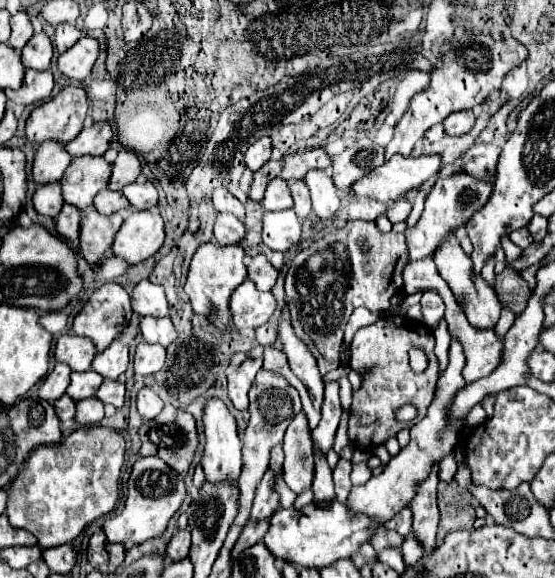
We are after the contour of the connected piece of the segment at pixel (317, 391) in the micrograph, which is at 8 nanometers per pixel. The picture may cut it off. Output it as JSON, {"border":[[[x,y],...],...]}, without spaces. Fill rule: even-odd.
{"border":[[[285,308],[283,314],[281,314],[281,320],[279,320],[279,340],[281,340],[281,346],[283,346],[285,354],[287,354],[289,368],[307,386],[307,392],[309,392],[309,396],[313,400],[313,406],[315,406],[315,410],[319,410],[321,404],[323,404],[323,388],[325,388],[323,376],[319,374],[317,362],[311,356],[311,352],[307,350],[307,346],[295,336],[287,316],[289,316],[289,312]]]}

